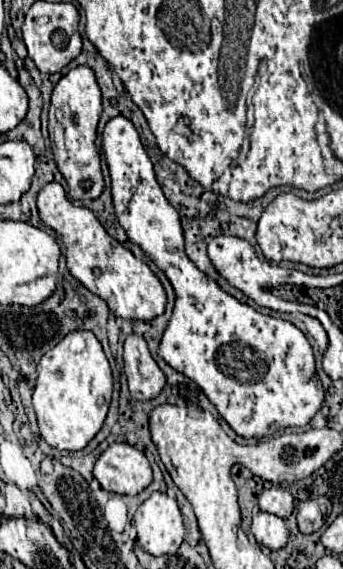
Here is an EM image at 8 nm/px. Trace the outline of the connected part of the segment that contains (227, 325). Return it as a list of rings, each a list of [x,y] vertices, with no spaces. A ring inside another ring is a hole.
[[[115,116],[105,124],[101,134],[103,154],[111,174],[111,192],[119,224],[125,228],[131,242],[139,244],[141,250],[155,262],[155,266],[169,278],[175,290],[173,316],[163,332],[159,344],[159,356],[177,372],[185,374],[215,404],[223,420],[243,438],[271,436],[291,426],[305,426],[323,404],[323,386],[315,374],[315,358],[309,340],[303,332],[287,320],[263,316],[247,304],[237,302],[233,296],[223,292],[215,280],[207,278],[185,254],[183,232],[179,212],[163,196],[161,186],[155,180],[153,164],[141,144],[139,132],[131,120]]]

